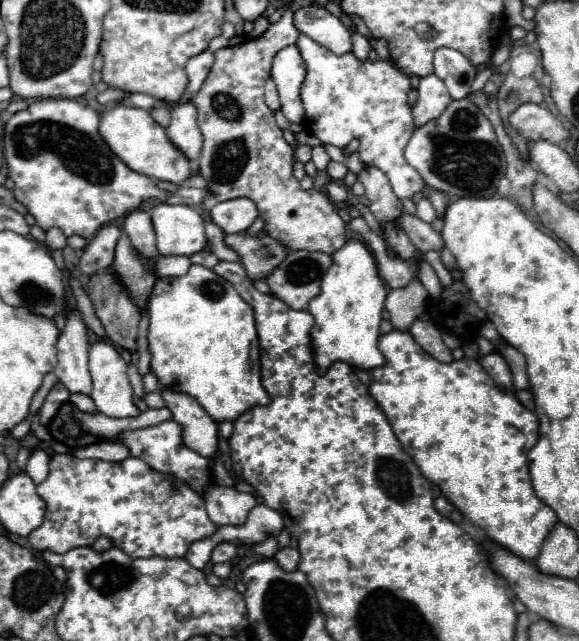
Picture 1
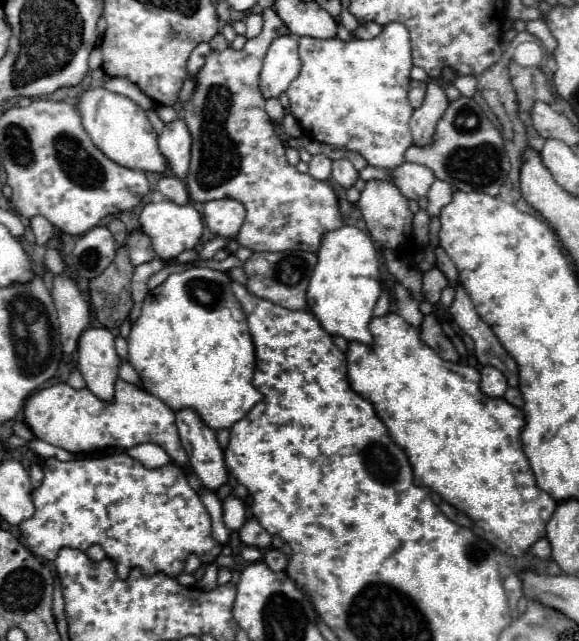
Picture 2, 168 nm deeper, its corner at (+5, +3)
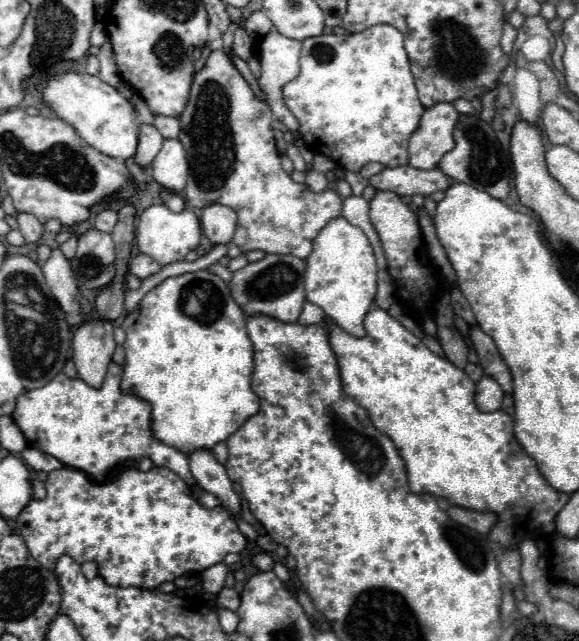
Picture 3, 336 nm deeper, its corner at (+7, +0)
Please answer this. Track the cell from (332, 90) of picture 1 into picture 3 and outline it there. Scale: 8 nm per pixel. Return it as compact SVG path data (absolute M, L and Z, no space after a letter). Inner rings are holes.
M378 24L358 34L322 34L302 42L300 74L284 86L284 102L300 124L300 136L308 148L330 156L342 168L358 172L368 162L382 166L408 164L408 140L424 112L416 96L410 60L404 50L404 36L390 24Z

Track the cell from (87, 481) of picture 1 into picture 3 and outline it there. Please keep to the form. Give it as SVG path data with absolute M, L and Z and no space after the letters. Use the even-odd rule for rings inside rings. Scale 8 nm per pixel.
M76 468L52 470L52 472L48 474L48 480L46 480L46 498L42 498L42 500L30 500L28 506L24 508L24 512L20 512L20 516L16 518L16 524L18 524L18 530L20 530L20 534L22 534L22 538L24 538L26 546L28 546L28 550L32 552L32 556L34 556L40 564L44 564L44 568L54 570L58 558L64 556L64 554L72 556L78 564L88 562L88 560L94 560L94 562L98 564L100 576L102 576L108 584L112 584L112 586L158 588L160 584L172 582L172 580L176 580L178 576L182 576L182 574L186 574L186 572L202 572L202 570L206 570L206 568L210 568L210 566L222 562L226 554L230 554L230 552L242 552L244 546L246 546L246 538L240 534L240 530L238 530L238 526L236 526L232 514L230 514L224 506L216 506L216 508L212 508L212 510L208 510L206 506L202 506L202 504L192 496L188 484L184 484L184 480L180 480L180 478L178 478L172 470L168 470L168 468L152 468L152 470L148 470L148 472L142 472L142 470L138 470L138 468L122 468L114 478L102 480L102 482L92 480L86 472L76 470Z

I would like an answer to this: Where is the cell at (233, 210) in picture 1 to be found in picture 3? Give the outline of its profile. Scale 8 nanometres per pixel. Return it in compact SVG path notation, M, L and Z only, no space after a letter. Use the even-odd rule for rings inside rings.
M222 204L206 206L200 216L202 230L212 244L230 244L236 230L236 222L238 222L236 212Z

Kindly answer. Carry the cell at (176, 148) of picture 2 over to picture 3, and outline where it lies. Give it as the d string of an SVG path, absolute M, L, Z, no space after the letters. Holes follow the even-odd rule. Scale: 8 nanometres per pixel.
M166 138L162 150L152 162L154 178L162 188L182 192L188 178L188 158L178 138Z

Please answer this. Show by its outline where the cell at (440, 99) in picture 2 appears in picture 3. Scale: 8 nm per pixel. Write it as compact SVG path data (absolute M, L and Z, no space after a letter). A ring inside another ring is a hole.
M438 102L428 108L422 114L416 132L410 136L410 166L424 170L436 168L444 152L450 152L454 148L452 128L456 126L456 120L458 112L448 102Z

